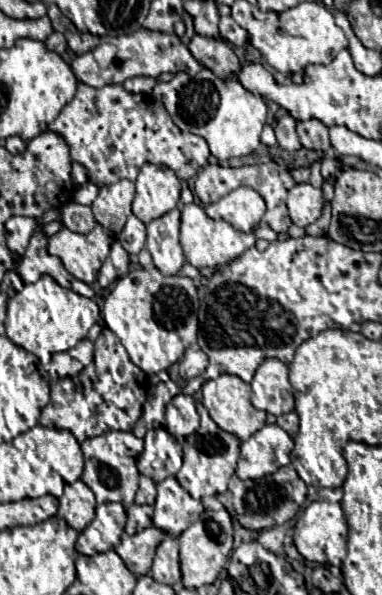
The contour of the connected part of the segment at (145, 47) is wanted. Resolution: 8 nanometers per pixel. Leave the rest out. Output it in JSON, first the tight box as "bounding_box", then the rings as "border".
{"bounding_box":[71,28,203,88],"border":[[[139,28],[133,34],[111,38],[111,44],[117,46],[117,58],[115,58],[115,64],[109,66],[107,70],[101,70],[97,66],[97,62],[95,62],[95,58],[93,58],[91,52],[73,58],[71,68],[73,68],[73,72],[75,72],[75,76],[77,76],[79,82],[89,84],[93,88],[101,88],[105,84],[123,84],[127,78],[133,78],[133,76],[151,76],[151,78],[157,78],[163,72],[171,72],[171,74],[177,74],[177,72],[197,74],[199,70],[203,70],[201,62],[197,62],[193,58],[193,54],[189,52],[189,48],[175,34],[161,34],[161,32],[151,32],[151,30]]]}

